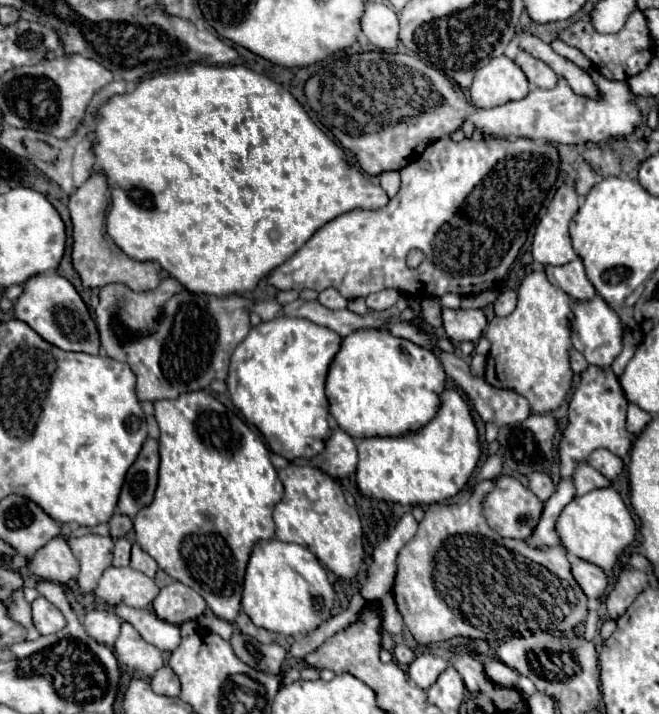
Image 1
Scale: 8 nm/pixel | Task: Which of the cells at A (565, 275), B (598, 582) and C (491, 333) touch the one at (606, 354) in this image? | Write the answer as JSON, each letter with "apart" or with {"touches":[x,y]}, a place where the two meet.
{"A":{"touches":[583,299]},"B":"apart","C":{"touches":[570,322]}}

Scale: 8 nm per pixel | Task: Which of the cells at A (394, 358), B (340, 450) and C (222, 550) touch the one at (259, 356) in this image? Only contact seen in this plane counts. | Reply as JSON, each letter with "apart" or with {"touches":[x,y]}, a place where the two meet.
{"A":{"touches":[325,380]},"B":{"touches":[323,445]},"C":{"touches":[259,432]}}

